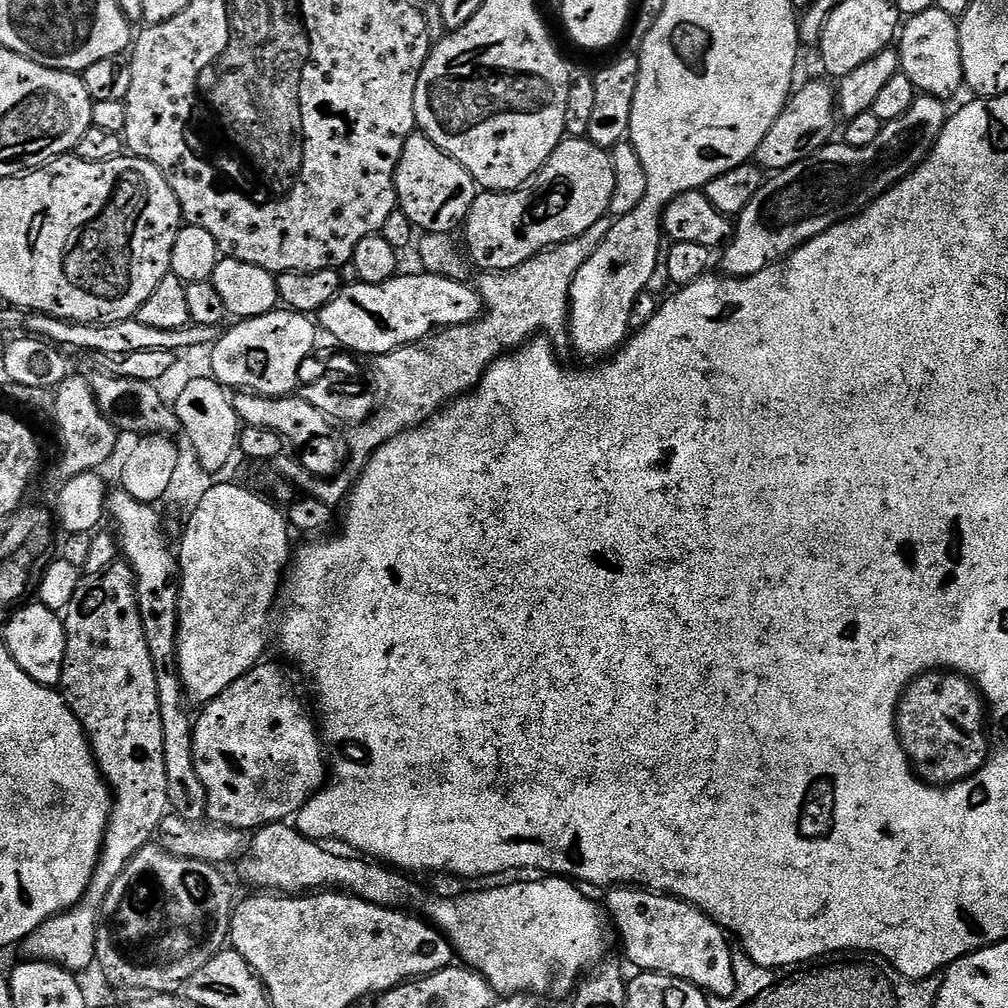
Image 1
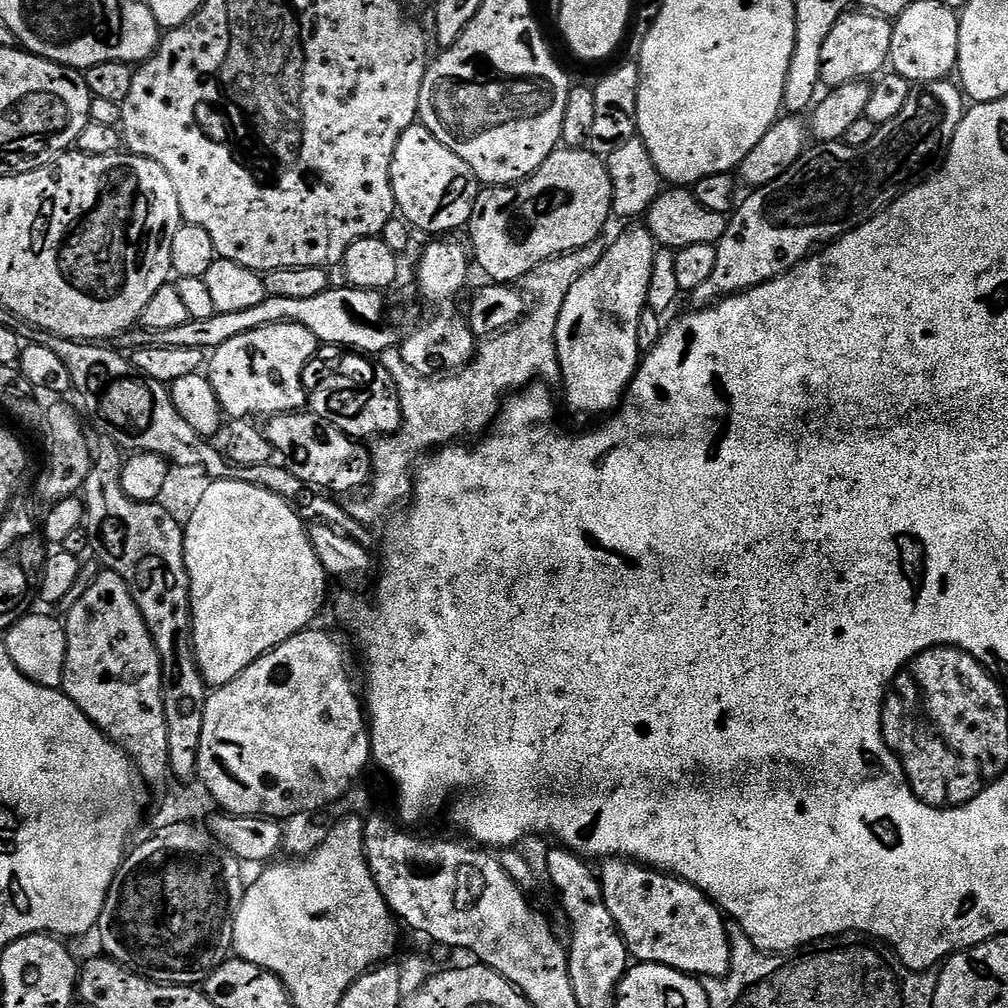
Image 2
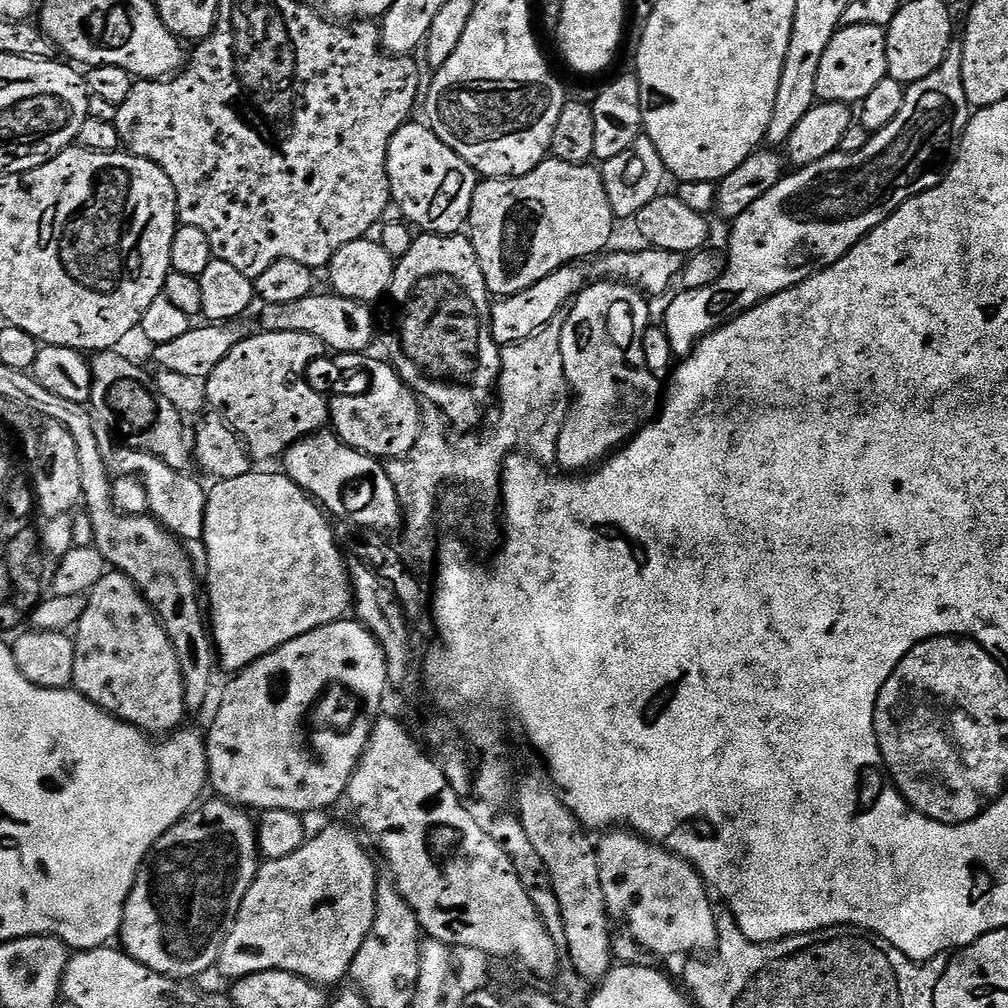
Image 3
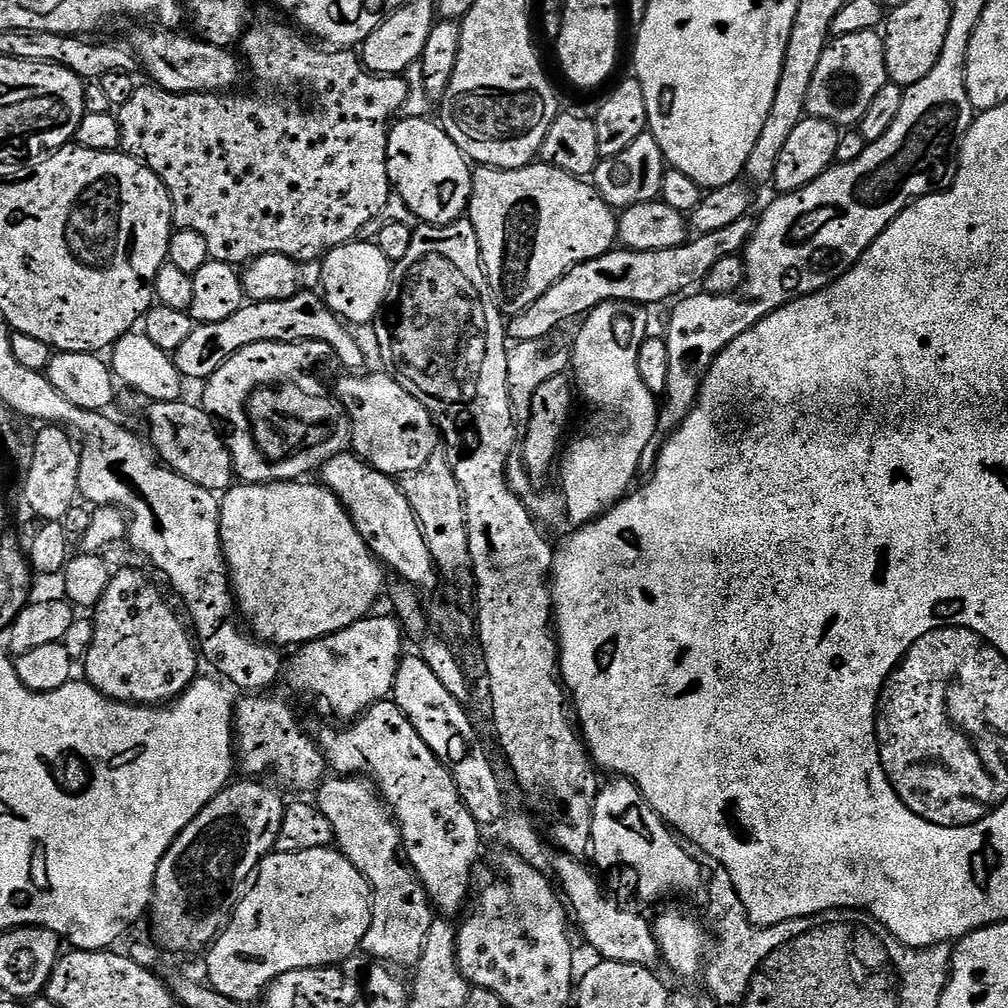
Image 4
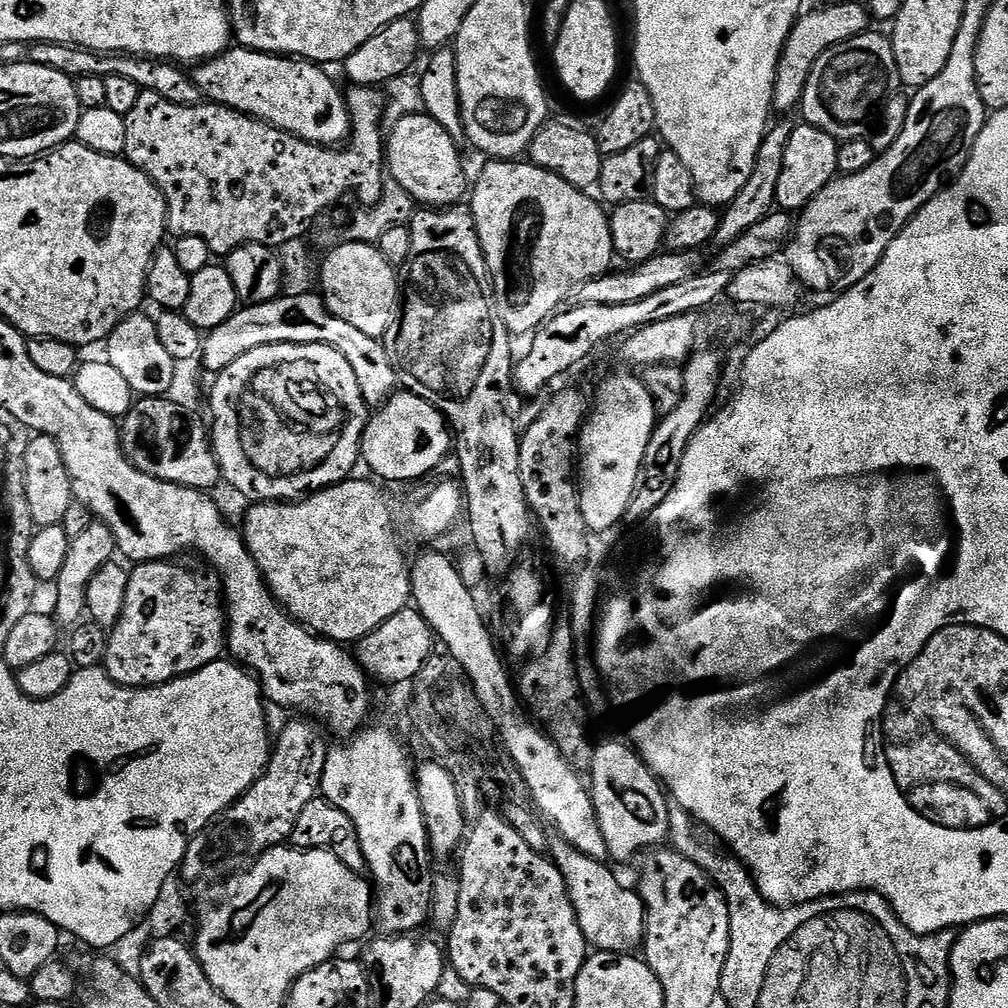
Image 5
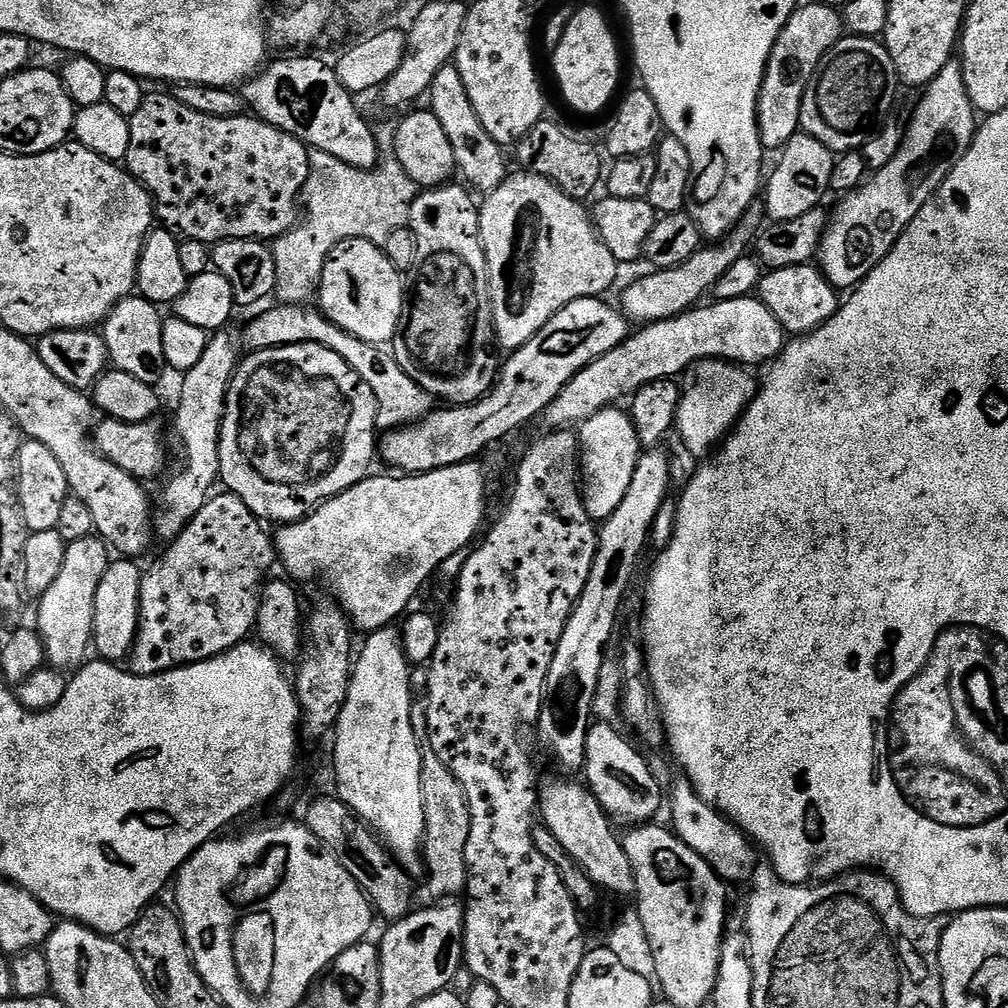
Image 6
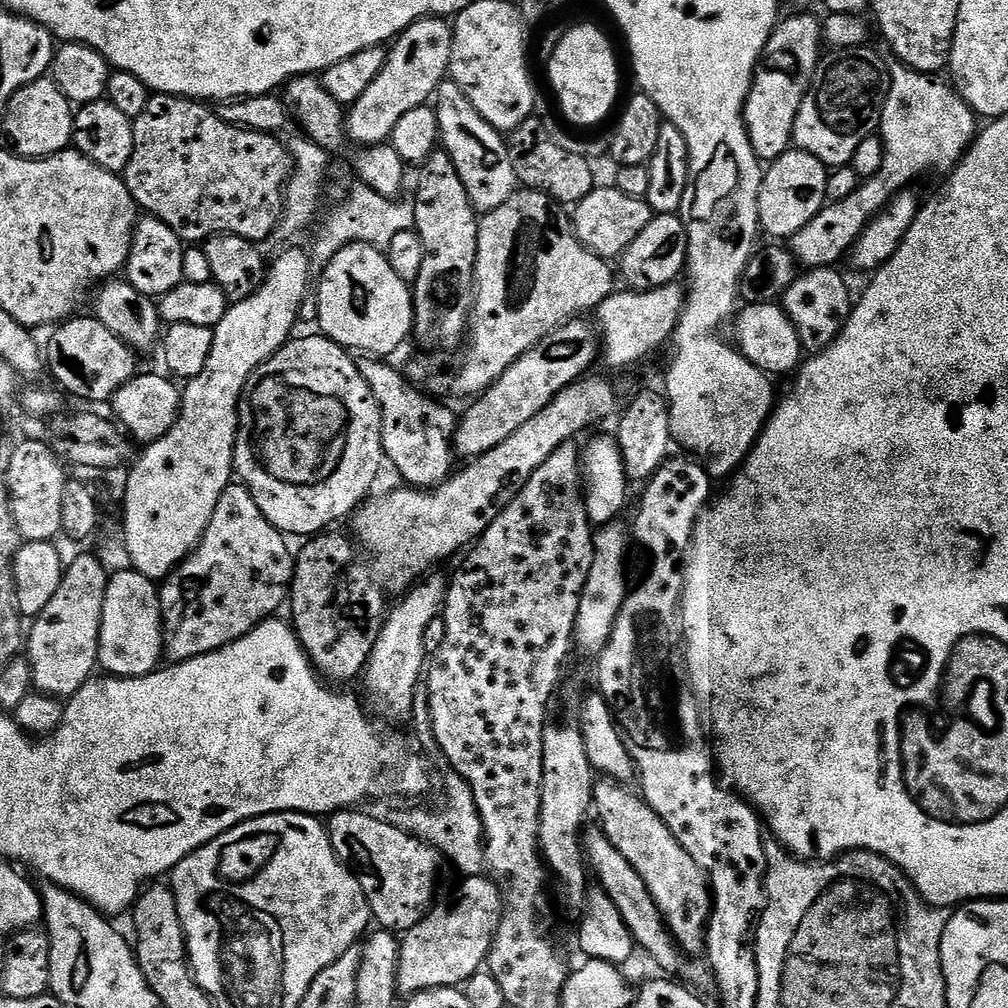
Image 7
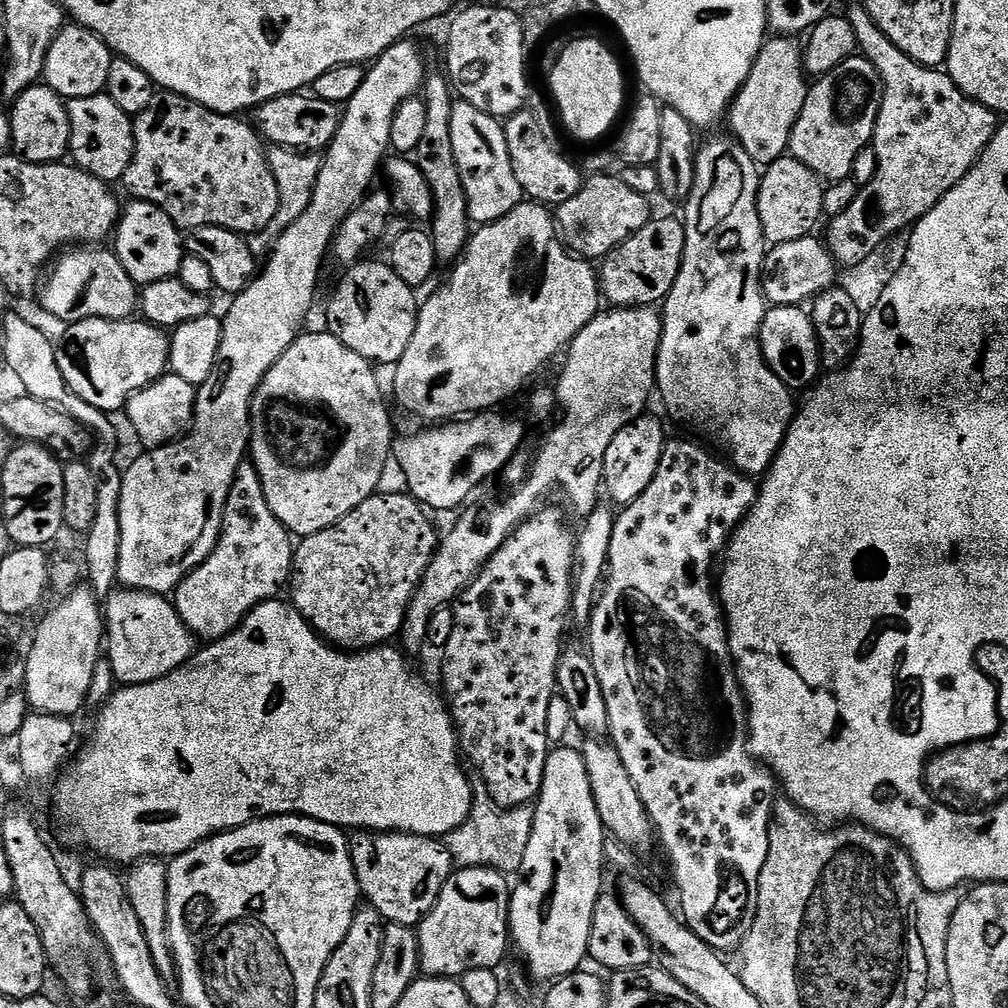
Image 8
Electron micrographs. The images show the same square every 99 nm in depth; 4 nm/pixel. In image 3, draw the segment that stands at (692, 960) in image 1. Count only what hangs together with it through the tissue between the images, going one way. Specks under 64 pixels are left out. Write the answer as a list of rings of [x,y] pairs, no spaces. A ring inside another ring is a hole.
[[[612,830],[598,840],[596,857],[602,878],[602,894],[606,894],[606,906],[609,917],[613,921],[624,920],[628,927],[627,935],[637,941],[652,954],[659,956],[680,956],[683,952],[700,954],[703,948],[711,949],[716,943],[716,908],[712,904],[713,897],[700,877],[700,873],[687,864],[680,856],[645,840],[637,832],[631,830]]]

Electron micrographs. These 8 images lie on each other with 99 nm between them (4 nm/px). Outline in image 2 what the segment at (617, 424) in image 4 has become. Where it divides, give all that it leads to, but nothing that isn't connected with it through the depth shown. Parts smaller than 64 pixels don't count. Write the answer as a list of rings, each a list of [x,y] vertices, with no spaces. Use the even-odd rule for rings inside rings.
[[[624,232],[609,243],[598,266],[586,270],[570,286],[566,302],[562,302],[562,314],[558,314],[556,349],[560,359],[560,374],[564,392],[568,395],[568,408],[580,416],[604,416],[615,413],[620,407],[628,385],[640,366],[642,353],[638,346],[638,318],[649,303],[648,291],[652,288],[652,267],[656,264],[658,245],[651,236]]]

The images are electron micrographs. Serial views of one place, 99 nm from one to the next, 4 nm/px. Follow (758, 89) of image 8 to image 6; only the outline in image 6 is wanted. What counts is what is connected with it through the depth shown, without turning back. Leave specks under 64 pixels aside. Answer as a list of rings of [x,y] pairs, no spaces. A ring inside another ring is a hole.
[[[822,2],[801,3],[790,14],[786,26],[782,26],[774,42],[774,50],[770,50],[760,97],[756,103],[756,125],[760,131],[760,142],[765,149],[783,149],[785,142],[801,131],[800,111],[808,79],[814,74],[826,50],[833,48],[845,32],[841,13]]]

